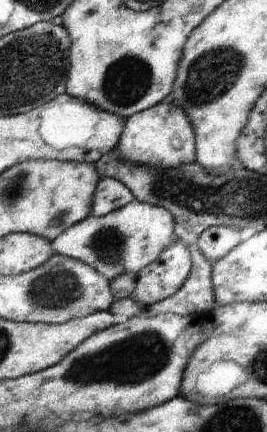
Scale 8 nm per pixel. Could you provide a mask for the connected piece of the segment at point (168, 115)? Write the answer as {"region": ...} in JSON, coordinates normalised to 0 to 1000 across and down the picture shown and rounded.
{"region":[[[622,234],[588,238],[577,248],[539,257],[509,259],[476,273],[431,347],[449,373],[502,377],[502,382],[547,382],[547,387],[592,387],[592,391],[674,387],[674,382],[734,373],[719,285],[697,271],[682,248],[659,248],[652,238],[622,238]]]}

